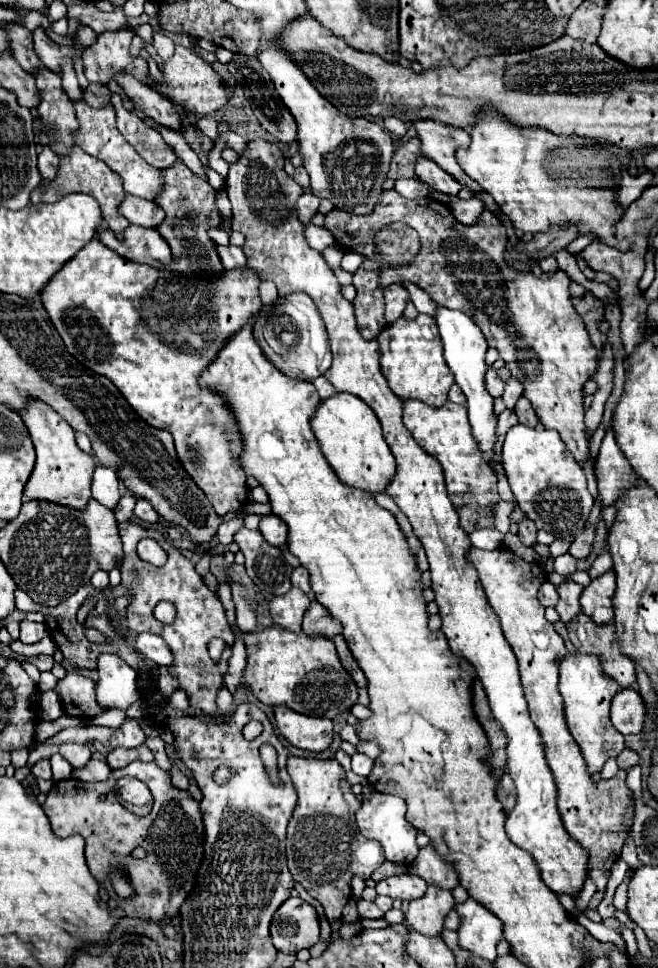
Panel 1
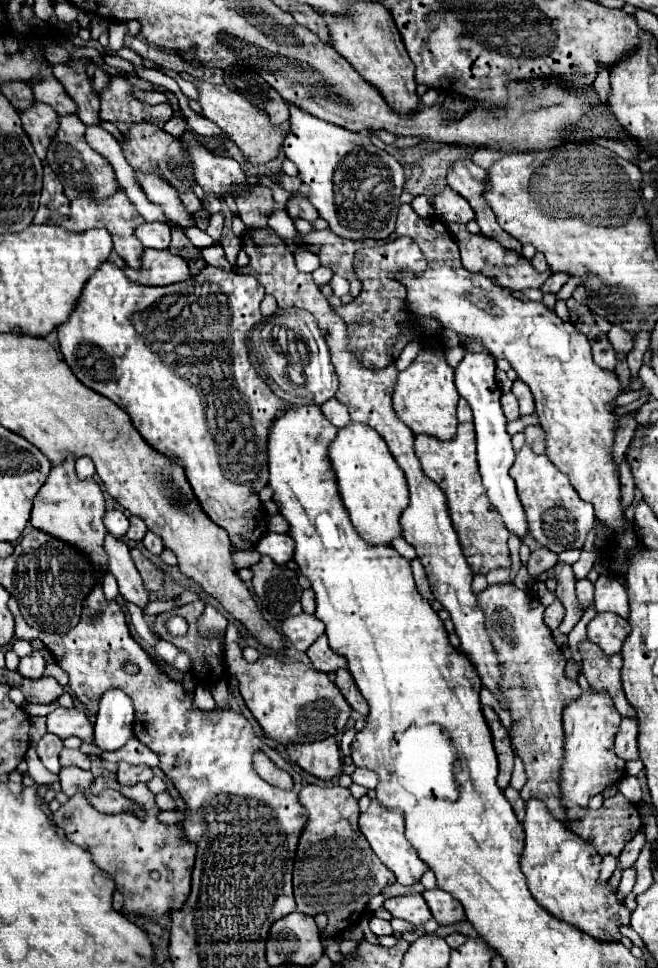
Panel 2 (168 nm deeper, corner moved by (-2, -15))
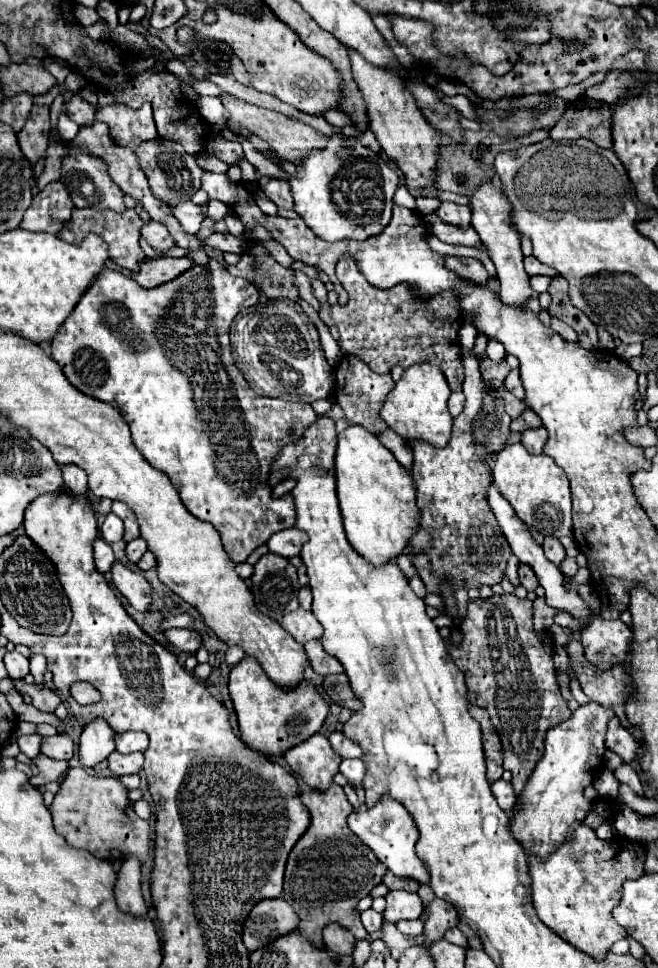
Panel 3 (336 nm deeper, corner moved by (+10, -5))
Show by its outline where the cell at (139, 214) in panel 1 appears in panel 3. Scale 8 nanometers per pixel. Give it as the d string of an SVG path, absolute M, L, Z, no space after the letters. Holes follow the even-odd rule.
M150 220L150 222L142 224L140 234L144 236L144 240L146 240L158 254L164 254L168 248L174 246L174 240L172 240L170 232L166 230L166 226L160 224L160 222L156 222L156 220Z

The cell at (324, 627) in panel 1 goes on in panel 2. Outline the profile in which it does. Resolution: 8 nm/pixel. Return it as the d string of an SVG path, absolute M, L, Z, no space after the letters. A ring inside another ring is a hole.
M320 636L320 640L316 640L316 644L312 644L312 648L308 648L306 654L308 654L310 662L314 664L314 668L320 672L330 674L340 668L346 668L346 660L342 656L336 656L336 652L332 652L326 636Z

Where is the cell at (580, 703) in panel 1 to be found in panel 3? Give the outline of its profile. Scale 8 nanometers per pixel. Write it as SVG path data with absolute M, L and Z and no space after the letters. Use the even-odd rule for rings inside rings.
M588 702L578 706L572 716L546 734L546 752L532 772L528 786L522 794L520 812L512 814L512 834L516 840L546 858L556 846L564 842L580 826L580 820L588 814L590 802L584 798L584 788L594 782L594 778L604 770L604 732L606 724L612 718L612 710L600 706L598 702Z

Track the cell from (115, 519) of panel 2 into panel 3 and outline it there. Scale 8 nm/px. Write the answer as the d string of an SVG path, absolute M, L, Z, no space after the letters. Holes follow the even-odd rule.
M108 512L106 520L104 520L102 528L100 528L100 534L102 534L102 538L104 538L108 544L118 542L118 540L122 538L122 534L124 534L124 524L122 524L122 520L120 520L114 512Z

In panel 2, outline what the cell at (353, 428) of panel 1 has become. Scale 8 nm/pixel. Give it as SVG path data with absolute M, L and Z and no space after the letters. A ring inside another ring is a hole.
M350 422L342 428L330 446L330 460L336 472L338 490L356 532L368 540L368 544L392 546L392 540L402 536L400 514L408 506L408 486L402 468L386 448L384 438L366 424Z

